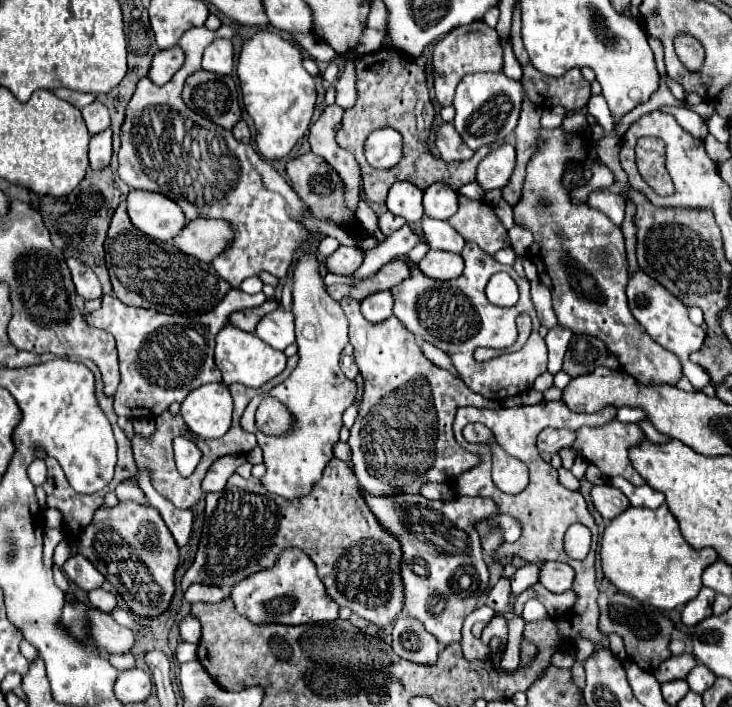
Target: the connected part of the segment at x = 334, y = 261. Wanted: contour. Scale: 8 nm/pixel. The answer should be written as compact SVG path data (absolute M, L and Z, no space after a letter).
M339 247L333 255L325 259L325 271L335 275L353 275L353 271L361 265L363 253L357 247Z

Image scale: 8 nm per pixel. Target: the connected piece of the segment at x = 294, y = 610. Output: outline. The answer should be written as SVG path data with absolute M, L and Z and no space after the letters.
M285 549L275 567L259 571L237 583L231 589L229 599L233 601L235 609L255 625L301 625L317 621L335 621L339 611L339 605L327 595L313 561L299 549Z

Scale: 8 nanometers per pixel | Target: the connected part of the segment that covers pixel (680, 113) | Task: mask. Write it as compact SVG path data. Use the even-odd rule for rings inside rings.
M661 107L659 110L666 113L671 113L677 119L677 122L696 138L704 140L709 134L707 123L699 114L689 109L681 109L678 107Z

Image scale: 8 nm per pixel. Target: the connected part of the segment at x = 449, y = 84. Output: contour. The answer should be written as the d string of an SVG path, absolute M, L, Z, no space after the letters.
M483 21L457 27L447 33L441 41L437 41L433 49L433 73L435 73L435 97L445 106L450 106L455 97L455 89L459 81L471 71L501 71L503 65L503 49L495 29L487 27Z

